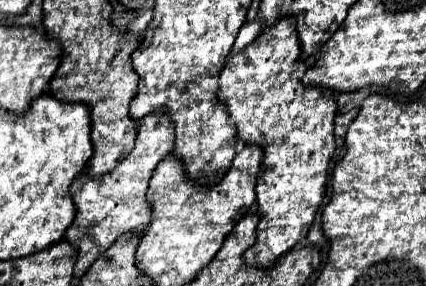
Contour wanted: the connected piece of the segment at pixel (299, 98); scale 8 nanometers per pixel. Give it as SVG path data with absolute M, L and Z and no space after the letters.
M279 21L279 25L275 25L275 29L267 29L267 33L261 33L249 47L245 47L243 51L239 51L233 59L229 59L221 71L219 77L219 87L217 87L217 95L219 101L227 107L229 111L229 121L235 125L237 129L237 139L243 141L245 145L257 145L263 149L263 161L259 167L259 177L257 177L257 213L259 213L259 225L257 225L257 241L253 247L249 247L243 255L243 261L247 267L259 267L259 269L269 269L283 253L287 253L291 247L295 247L297 243L301 243L307 237L307 231L315 219L315 213L319 209L319 203L325 197L325 183L327 183L327 167L329 167L329 159L335 151L335 141L333 141L333 117L337 111L333 93L327 93L327 89L303 89L301 81L299 81L299 73L305 69L305 61L299 61L299 41L295 41L295 29L291 29L291 21Z

